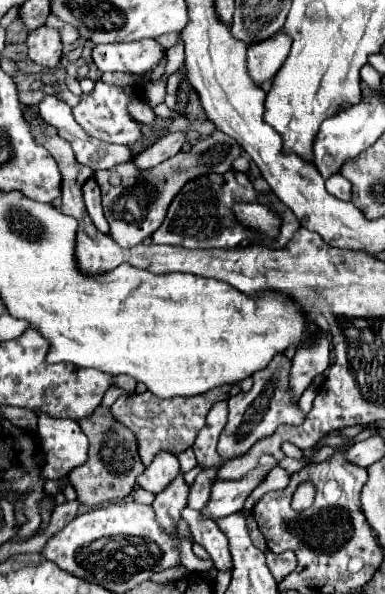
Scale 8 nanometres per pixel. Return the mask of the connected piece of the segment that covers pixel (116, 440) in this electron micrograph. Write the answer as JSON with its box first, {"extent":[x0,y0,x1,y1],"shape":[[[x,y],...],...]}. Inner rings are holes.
{"extent":[70,407,144,507],"shape":[[[98,407],[90,417],[78,421],[86,437],[90,439],[88,461],[82,467],[70,471],[70,485],[78,493],[78,503],[86,507],[98,507],[108,501],[120,501],[134,491],[136,477],[144,471],[144,465],[138,455],[138,443],[134,433],[122,423],[114,421],[108,407]]]}

